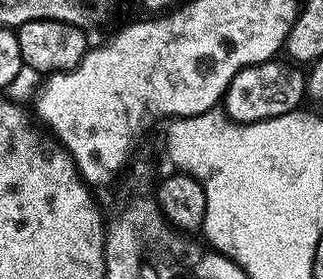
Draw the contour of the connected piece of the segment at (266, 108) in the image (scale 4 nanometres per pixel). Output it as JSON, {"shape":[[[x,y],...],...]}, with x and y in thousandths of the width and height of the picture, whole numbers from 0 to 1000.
{"shape":[[[845,211],[737,254],[687,351],[687,391],[706,430],[734,434],[740,448],[777,448],[783,434],[820,434],[920,401],[932,387],[929,358],[947,348],[947,276],[916,251],[926,244],[913,229],[889,229]]]}

